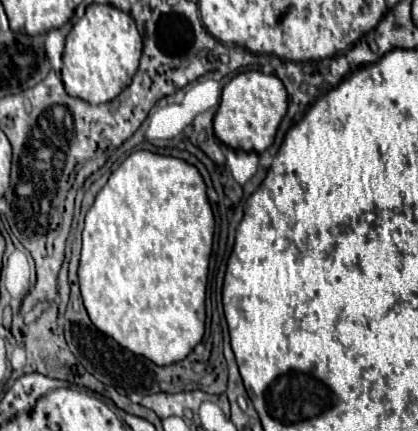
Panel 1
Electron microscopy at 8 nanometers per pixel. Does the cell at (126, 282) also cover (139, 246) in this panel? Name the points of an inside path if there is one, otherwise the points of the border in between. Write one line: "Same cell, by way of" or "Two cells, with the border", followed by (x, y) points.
Same cell, by way of (127, 283)

